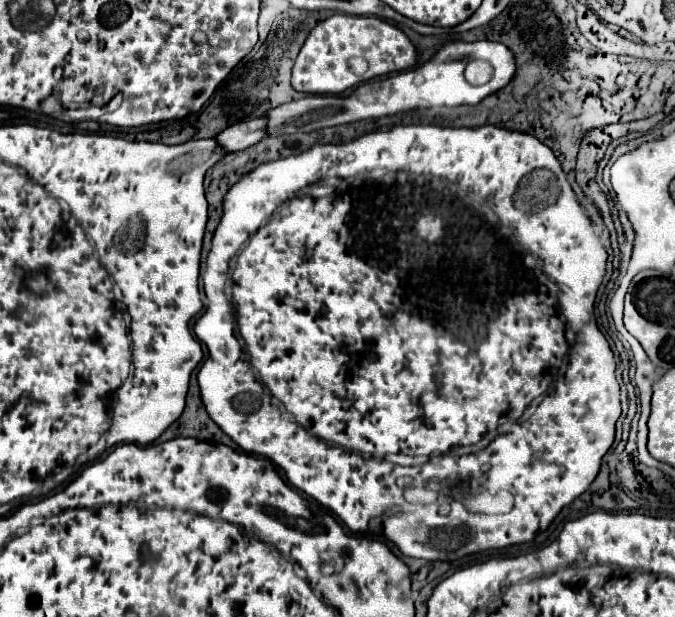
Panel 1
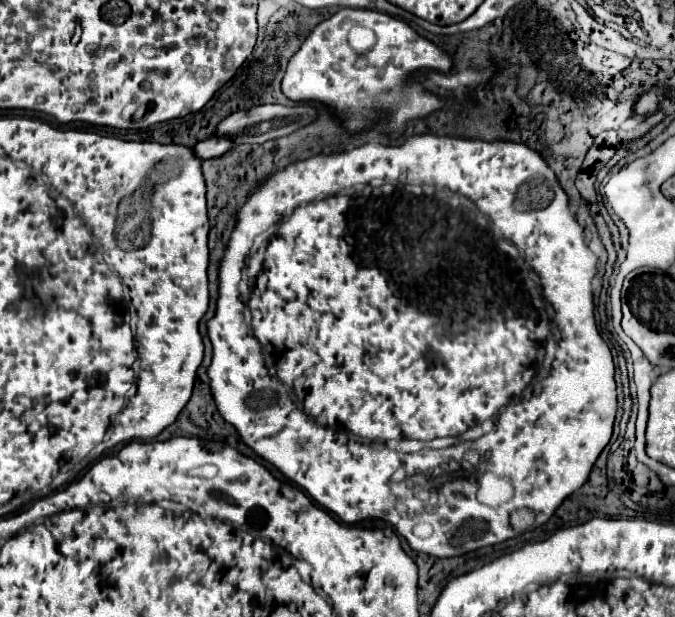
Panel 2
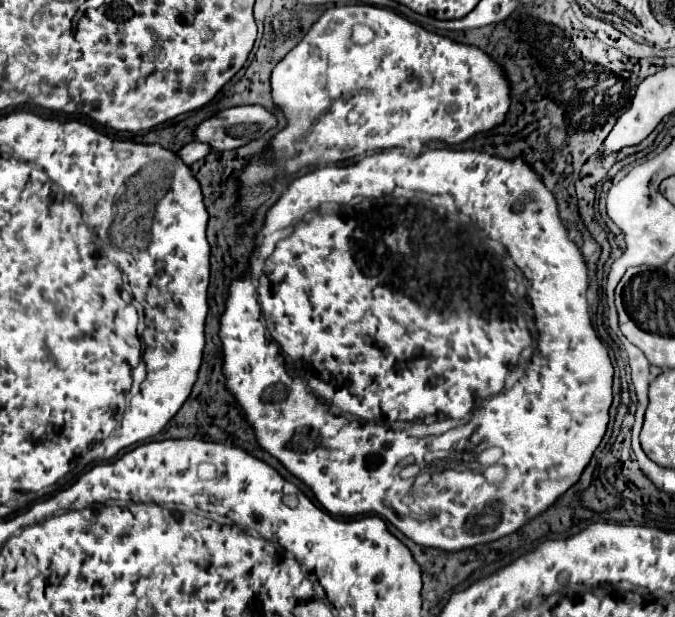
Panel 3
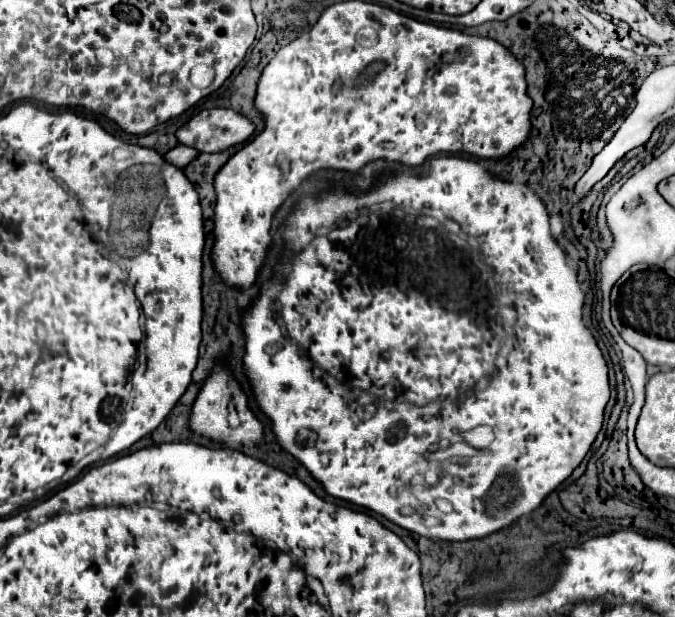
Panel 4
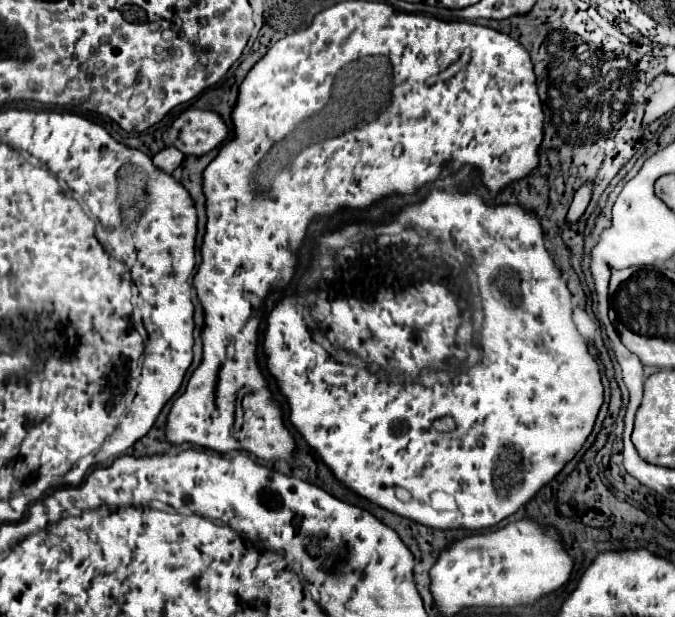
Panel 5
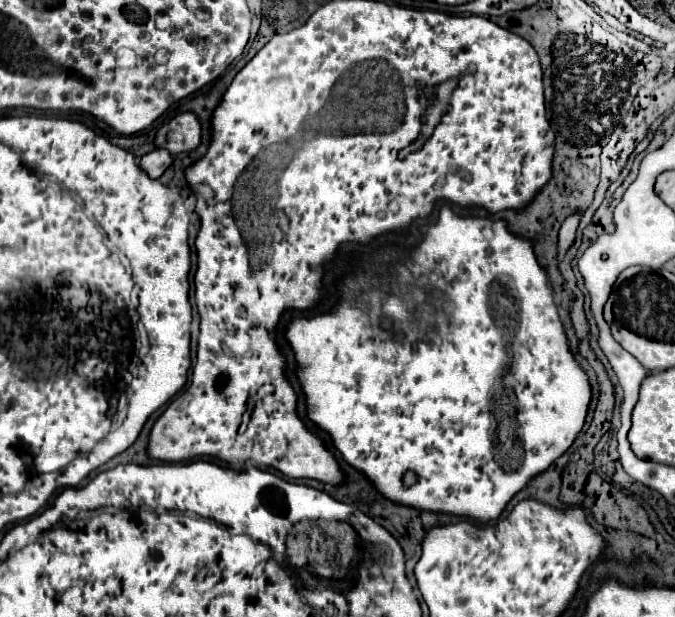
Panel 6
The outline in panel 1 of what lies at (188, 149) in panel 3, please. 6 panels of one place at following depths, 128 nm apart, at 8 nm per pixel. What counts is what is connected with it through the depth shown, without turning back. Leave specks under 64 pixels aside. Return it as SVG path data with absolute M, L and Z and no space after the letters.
M260 116L256 120L238 122L238 124L226 128L224 132L220 132L216 136L216 140L228 152L238 152L238 150L246 150L246 148L258 144L262 138L266 138L266 130L268 130L268 120L266 120L266 116Z

